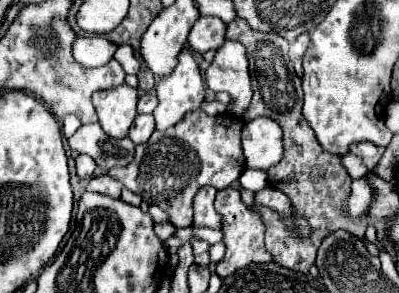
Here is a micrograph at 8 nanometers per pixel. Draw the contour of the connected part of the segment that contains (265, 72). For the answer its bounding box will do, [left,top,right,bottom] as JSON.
[225,18,369,274]

